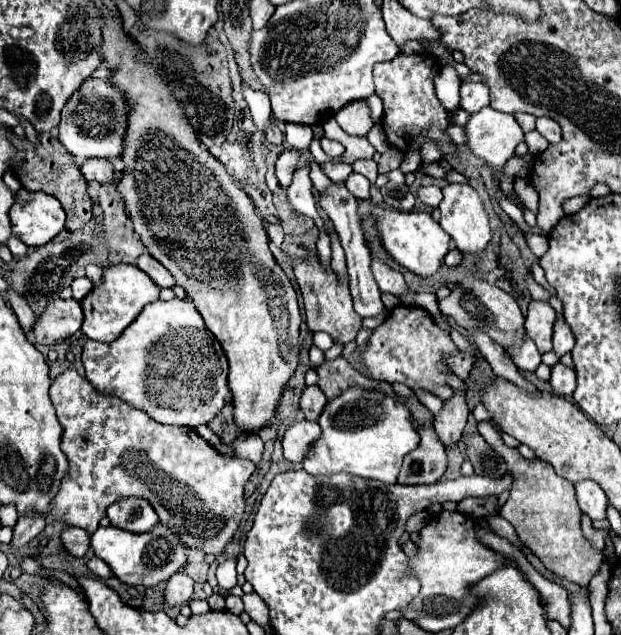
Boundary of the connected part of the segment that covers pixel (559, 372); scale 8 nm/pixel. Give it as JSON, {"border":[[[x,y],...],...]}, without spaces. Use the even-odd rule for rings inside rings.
{"border":[[[555,364],[551,368],[551,386],[553,386],[553,392],[559,394],[559,396],[571,396],[577,388],[577,382],[575,382],[575,370],[565,366],[565,364]]]}

